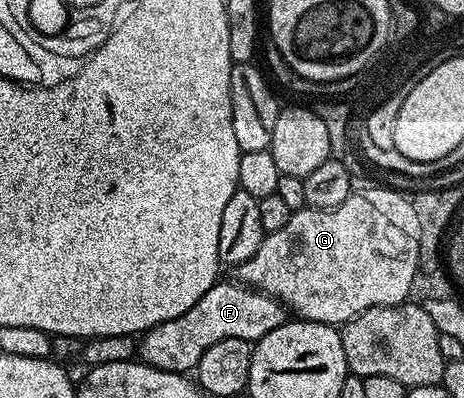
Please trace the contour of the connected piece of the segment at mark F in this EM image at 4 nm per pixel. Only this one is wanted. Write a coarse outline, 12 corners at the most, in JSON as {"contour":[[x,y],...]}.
{"contour":[[241,281],[140,339],[141,362],[190,373],[216,341],[253,344],[287,308]]}

